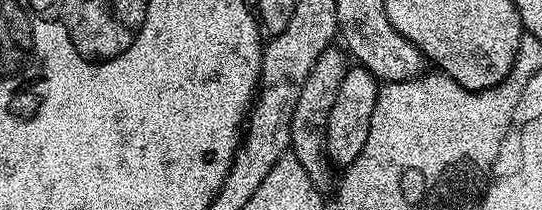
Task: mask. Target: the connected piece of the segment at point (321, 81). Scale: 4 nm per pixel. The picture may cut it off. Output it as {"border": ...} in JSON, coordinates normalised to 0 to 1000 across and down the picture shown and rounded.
{"border":[[[613,214],[603,224],[592,252],[592,271],[585,271],[585,310],[577,310],[570,367],[563,367],[563,405],[555,419],[555,462],[548,462],[548,519],[541,519],[533,719],[535,733],[548,748],[548,767],[555,767],[555,786],[563,786],[563,824],[570,824],[570,862],[577,862],[577,881],[590,919],[603,919],[603,905],[609,890],[613,905],[614,890],[614,852],[611,871],[609,833],[614,795],[603,748],[603,600],[607,595],[607,538],[614,519],[614,481],[622,481],[622,424],[629,424],[629,386],[637,367],[642,314],[642,267],[624,219]]]}

